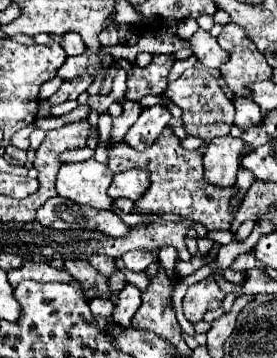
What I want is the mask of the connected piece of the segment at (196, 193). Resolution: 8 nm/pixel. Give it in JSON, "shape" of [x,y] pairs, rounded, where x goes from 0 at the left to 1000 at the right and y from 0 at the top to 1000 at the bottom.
{"shape":[[[599,355],[585,377],[570,377],[542,411],[527,411],[527,422],[484,422],[448,388],[412,399],[412,411],[397,411],[386,461],[412,486],[477,469],[527,469],[549,483],[542,534],[527,534],[527,545],[484,567],[505,595],[643,595],[664,612],[729,623],[751,645],[830,645],[845,623],[852,584],[838,578],[838,556],[866,539],[866,528],[852,517],[773,522],[765,511],[744,511],[729,433],[715,433],[715,422],[664,416],[657,394],[614,355]]]}

